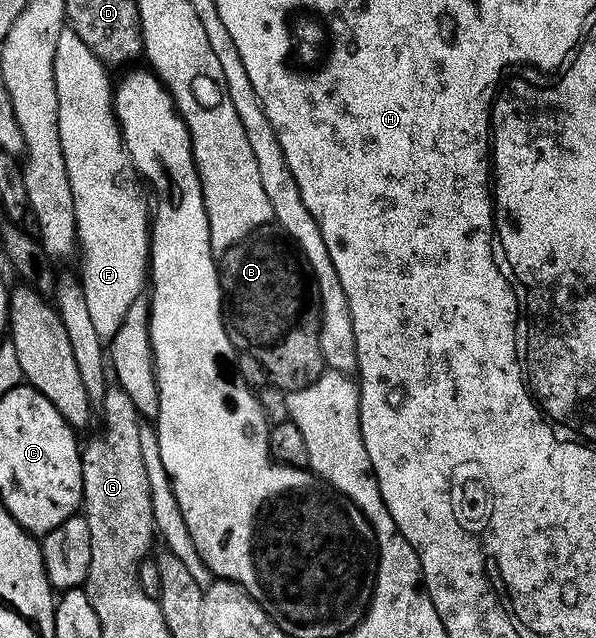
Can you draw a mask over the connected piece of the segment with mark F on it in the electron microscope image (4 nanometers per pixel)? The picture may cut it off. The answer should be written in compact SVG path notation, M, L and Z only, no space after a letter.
M65 30L57 38L57 54L53 62L53 78L57 90L57 126L61 138L61 154L65 154L65 170L69 174L69 190L73 190L73 210L77 226L77 252L83 255L81 283L85 303L93 318L97 334L111 338L125 320L133 300L145 292L149 280L149 253L151 230L149 227L149 204L143 201L143 188L139 185L135 165L123 146L123 134L113 111L113 84L107 81L108 69L77 38L77 34Z

